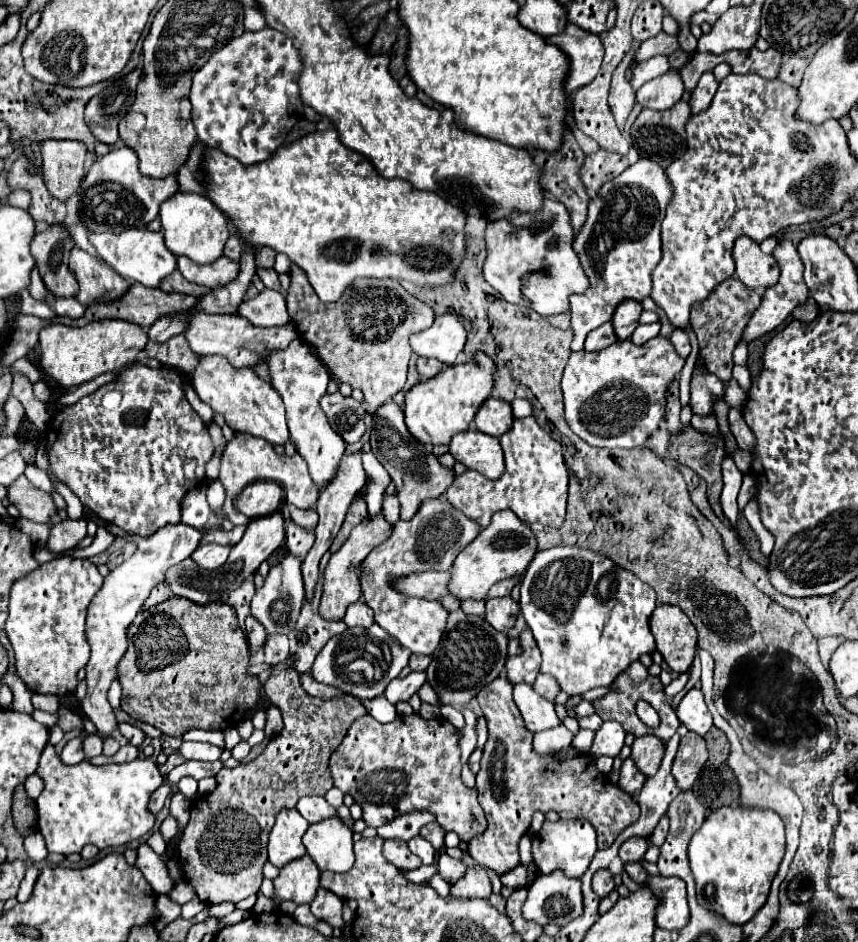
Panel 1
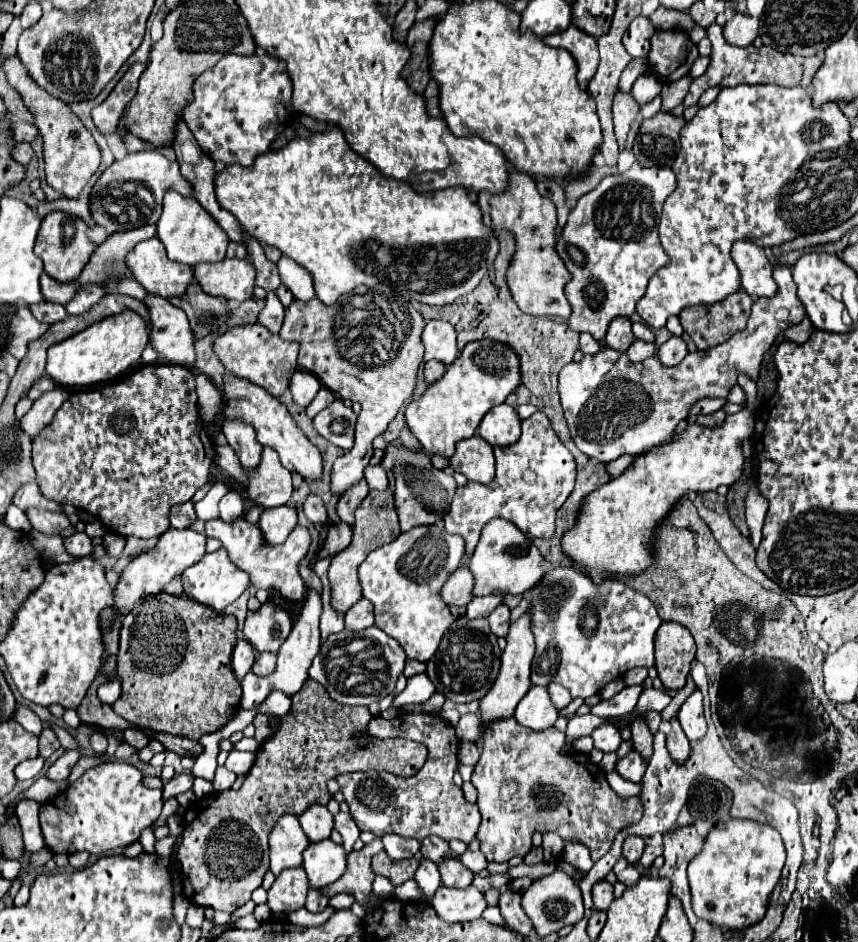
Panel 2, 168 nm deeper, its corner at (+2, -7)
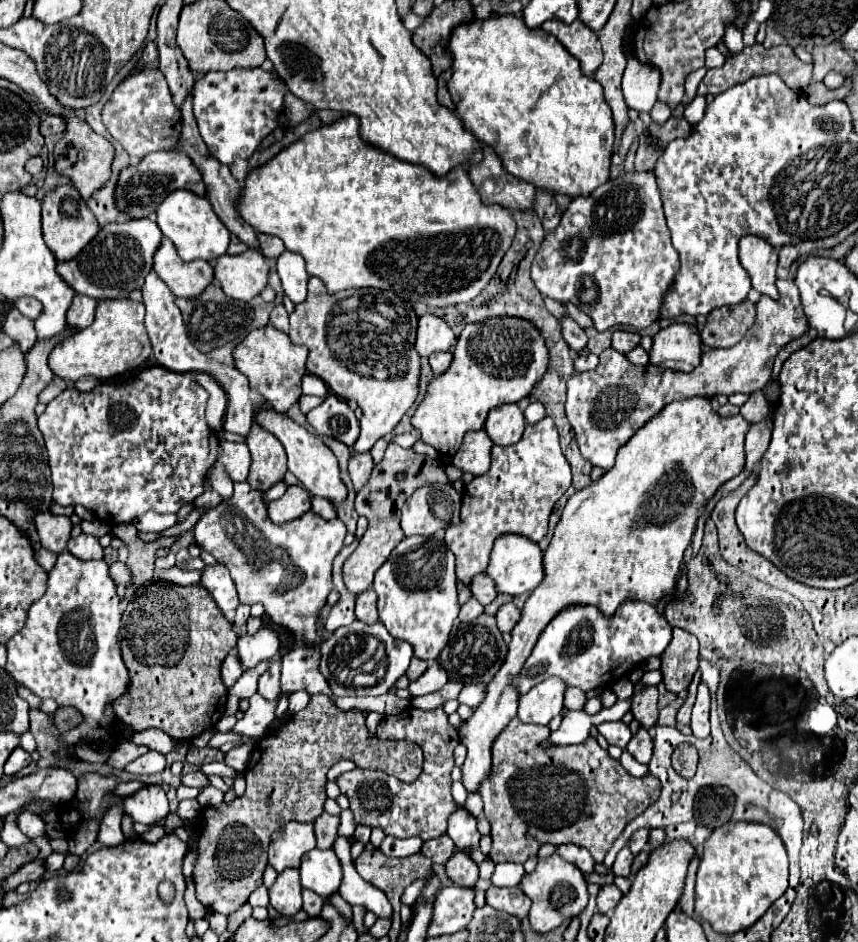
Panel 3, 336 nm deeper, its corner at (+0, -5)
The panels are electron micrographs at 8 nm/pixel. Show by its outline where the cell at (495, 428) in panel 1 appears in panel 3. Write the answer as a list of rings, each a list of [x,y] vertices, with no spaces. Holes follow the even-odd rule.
[[[505,404],[489,410],[485,432],[495,444],[517,444],[525,430],[525,418],[517,404]]]

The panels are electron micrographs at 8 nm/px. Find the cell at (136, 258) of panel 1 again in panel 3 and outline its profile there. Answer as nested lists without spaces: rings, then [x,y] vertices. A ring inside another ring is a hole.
[[[163,238],[163,242],[159,244],[153,256],[153,270],[161,280],[165,280],[165,284],[177,298],[197,298],[205,290],[205,286],[213,282],[211,262],[183,262],[169,238]]]

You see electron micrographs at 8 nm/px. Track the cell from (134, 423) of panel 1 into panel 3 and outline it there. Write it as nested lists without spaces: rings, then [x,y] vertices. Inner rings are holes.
[[[151,366],[141,370],[135,378],[129,380],[119,380],[111,384],[101,384],[95,386],[89,392],[77,392],[73,388],[67,388],[61,392],[55,400],[47,404],[47,410],[39,416],[39,430],[45,438],[45,448],[49,454],[49,468],[51,468],[51,480],[53,480],[53,500],[61,506],[85,506],[95,514],[95,518],[107,526],[117,526],[123,522],[133,522],[141,514],[153,510],[157,514],[169,514],[169,512],[179,512],[179,508],[185,502],[193,502],[197,496],[205,492],[205,478],[209,468],[215,464],[219,456],[219,440],[217,434],[207,426],[205,422],[205,402],[207,402],[207,392],[205,388],[195,380],[195,374],[177,374],[173,370],[165,370],[163,366]]]

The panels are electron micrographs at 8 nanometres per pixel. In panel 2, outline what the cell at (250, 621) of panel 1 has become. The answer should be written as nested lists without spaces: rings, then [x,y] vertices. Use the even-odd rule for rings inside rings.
[[[239,638],[231,656],[231,670],[235,672],[237,680],[243,680],[243,676],[251,670],[255,660],[255,652],[251,652],[251,648],[247,648],[247,640]]]

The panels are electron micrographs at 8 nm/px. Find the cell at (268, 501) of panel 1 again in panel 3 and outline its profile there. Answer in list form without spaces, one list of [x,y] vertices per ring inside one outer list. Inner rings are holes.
[[[253,422],[247,446],[251,450],[251,470],[247,482],[255,490],[265,492],[273,488],[273,484],[285,480],[287,456],[281,442],[273,434],[265,432],[261,426]]]

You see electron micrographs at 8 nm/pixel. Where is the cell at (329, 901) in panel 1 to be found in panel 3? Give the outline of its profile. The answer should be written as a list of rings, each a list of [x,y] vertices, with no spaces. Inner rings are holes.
[[[303,890],[303,910],[315,918],[321,914],[321,908],[323,908],[323,898],[319,894],[315,894],[313,890]]]

